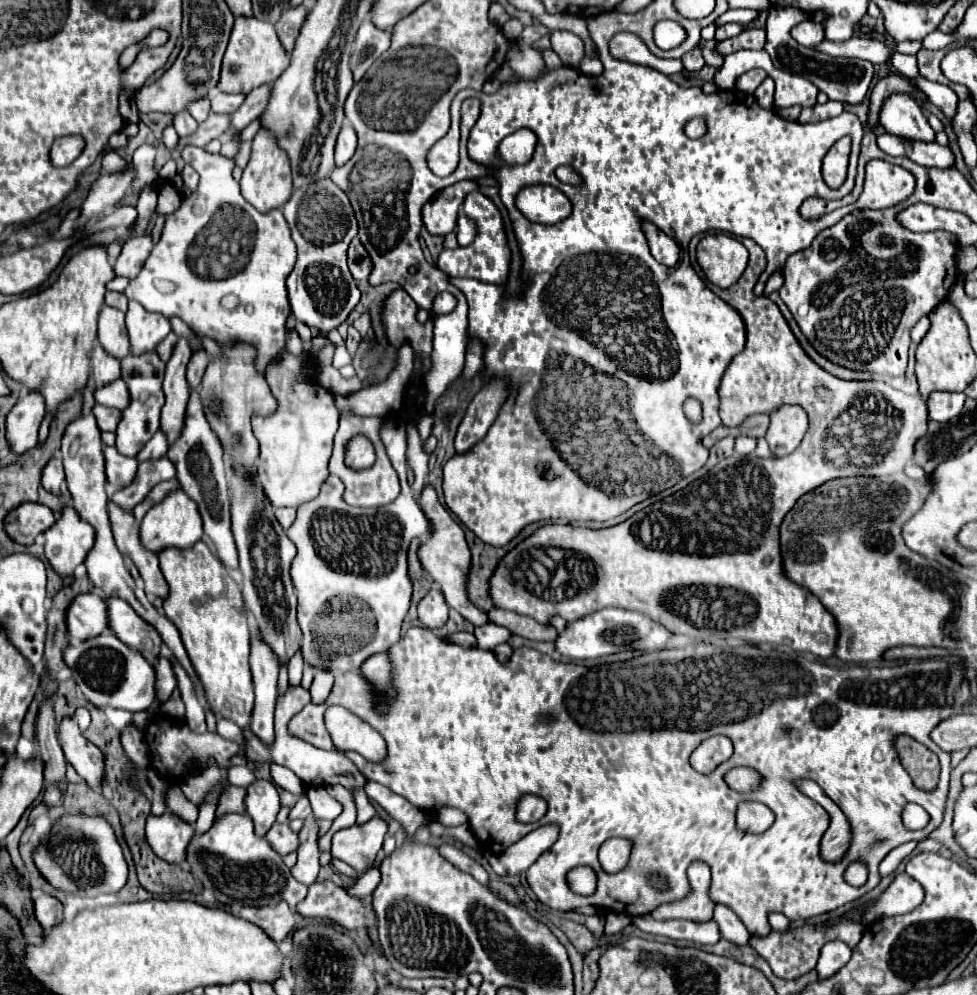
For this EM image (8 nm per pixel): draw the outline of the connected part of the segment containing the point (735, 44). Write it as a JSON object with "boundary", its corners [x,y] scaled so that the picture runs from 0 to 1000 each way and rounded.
{"boundary":[[[773,28],[773,30],[763,30],[758,36],[746,38],[740,44],[734,44],[734,50],[742,56],[744,52],[754,52],[760,48],[781,48],[783,44],[783,32]]]}

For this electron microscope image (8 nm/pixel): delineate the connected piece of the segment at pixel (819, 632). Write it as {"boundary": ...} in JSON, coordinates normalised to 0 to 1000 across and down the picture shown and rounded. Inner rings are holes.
{"boundary":[[[752,239],[767,251],[767,265],[760,277],[746,289],[736,289],[732,285],[726,289],[742,299],[742,304],[750,306],[760,320],[765,318],[765,348],[748,362],[746,372],[740,376],[736,388],[736,418],[740,424],[760,424],[773,414],[787,416],[799,408],[818,406],[828,418],[828,432],[822,444],[801,460],[777,460],[773,456],[763,456],[754,462],[752,458],[742,460],[703,490],[658,511],[644,523],[625,531],[603,533],[572,527],[554,529],[519,555],[503,577],[501,599],[509,611],[539,617],[550,625],[560,627],[568,617],[586,625],[589,621],[627,609],[656,615],[679,627],[685,635],[707,639],[718,645],[732,641],[763,641],[775,647],[803,647],[816,655],[830,655],[836,661],[849,661],[853,657],[857,641],[853,619],[840,605],[836,605],[836,601],[832,601],[832,597],[826,597],[824,591],[808,585],[799,577],[797,527],[818,498],[846,482],[922,474],[934,458],[934,444],[949,432],[949,398],[928,398],[918,392],[906,392],[906,386],[902,384],[867,384],[840,372],[822,354],[795,306],[771,295],[771,287],[783,271],[783,253],[767,239]],[[881,406],[889,406],[889,410],[885,412]],[[701,589],[707,593],[703,601],[697,601]]]}

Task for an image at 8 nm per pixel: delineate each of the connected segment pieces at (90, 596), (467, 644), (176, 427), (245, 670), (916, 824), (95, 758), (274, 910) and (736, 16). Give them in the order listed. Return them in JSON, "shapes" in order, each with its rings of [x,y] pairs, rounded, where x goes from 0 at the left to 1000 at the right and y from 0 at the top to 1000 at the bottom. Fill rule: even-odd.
{"shapes":[[[[95,595],[79,597],[67,615],[69,639],[75,645],[85,645],[110,633],[107,603]]],[[[464,635],[464,637],[460,637],[458,645],[464,645],[468,649],[472,649],[472,651],[482,651],[482,649],[488,647],[484,637],[480,637],[480,635]]],[[[183,340],[177,356],[171,364],[167,394],[169,394],[169,408],[165,412],[165,432],[169,432],[173,446],[179,444],[181,436],[185,436],[189,408],[193,402],[193,386],[189,382],[189,368],[195,360],[193,340]]],[[[208,543],[193,553],[165,553],[163,569],[173,589],[167,605],[169,617],[185,637],[214,712],[247,732],[253,730],[259,714],[259,685],[255,673],[255,623],[249,615],[247,591]]],[[[928,808],[924,814],[924,826],[930,834],[941,834],[951,826],[951,818],[947,818],[939,808]]],[[[75,722],[62,724],[62,728],[58,732],[58,740],[60,740],[69,766],[79,774],[79,778],[83,778],[89,784],[89,788],[95,794],[101,794],[101,788],[105,782],[103,754],[99,754],[99,750],[95,750],[93,746],[87,744],[87,740],[83,738],[83,734]]],[[[286,907],[284,911],[267,911],[267,913],[247,913],[245,921],[253,927],[265,931],[277,945],[284,949],[292,945],[294,939],[302,933],[302,919],[294,911],[294,907]]],[[[744,10],[740,16],[736,16],[736,18],[732,20],[732,24],[738,26],[738,24],[742,24],[742,22],[754,22],[754,24],[763,26],[763,24],[771,22],[773,18],[775,18],[775,12],[771,12],[771,10]]]]}

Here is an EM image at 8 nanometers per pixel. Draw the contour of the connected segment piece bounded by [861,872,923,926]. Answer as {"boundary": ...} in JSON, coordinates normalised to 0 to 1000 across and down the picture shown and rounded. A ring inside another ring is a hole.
{"boundary":[[[918,878],[916,884],[910,888],[910,892],[900,901],[898,907],[894,907],[881,921],[881,927],[887,931],[892,927],[900,927],[910,921],[928,919],[937,915],[945,907],[945,894],[939,884],[932,880]]]}

